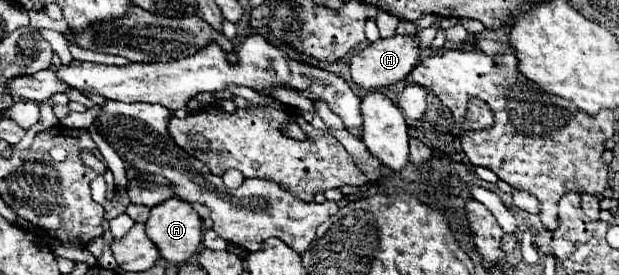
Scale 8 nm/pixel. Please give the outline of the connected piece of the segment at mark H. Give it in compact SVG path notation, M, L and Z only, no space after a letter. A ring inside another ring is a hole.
M393 34L391 38L381 38L373 44L369 44L365 50L357 52L351 56L349 66L351 66L351 78L357 86L365 90L375 90L381 86L393 86L411 72L411 68L419 62L423 48L415 40L415 34Z

